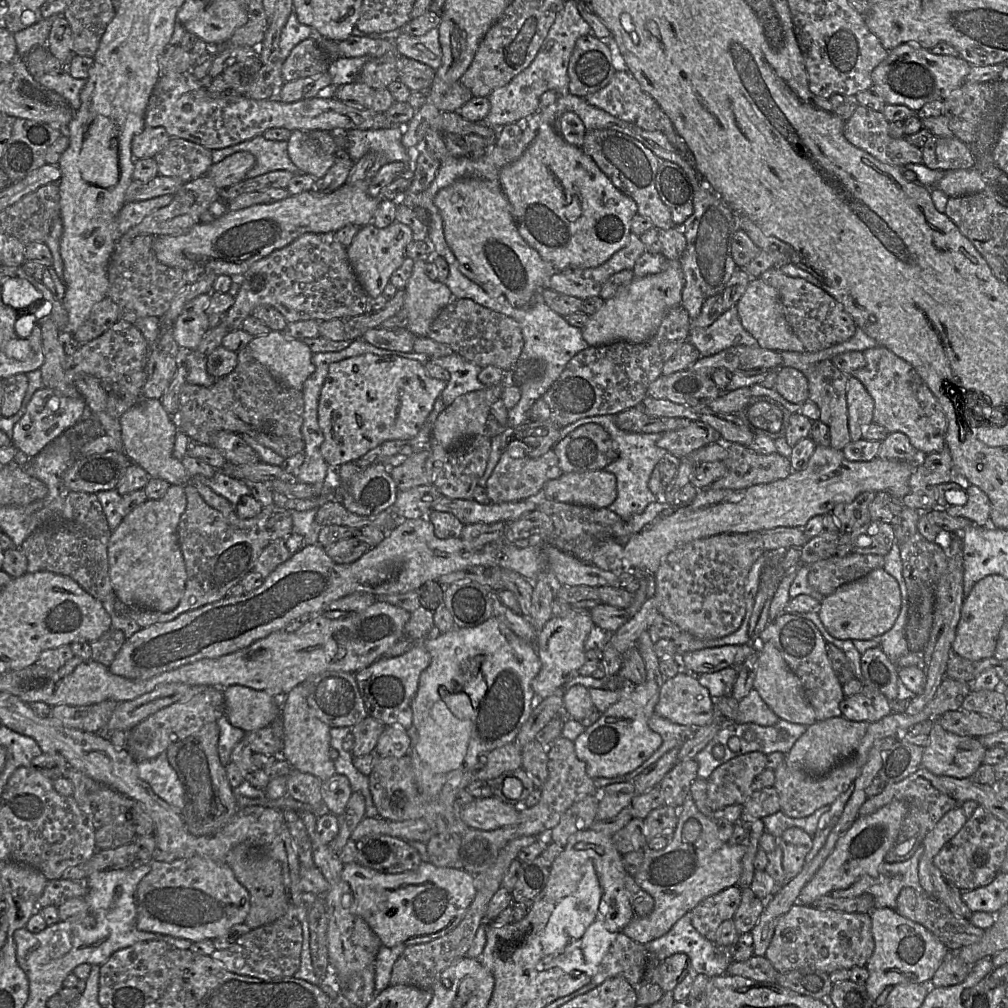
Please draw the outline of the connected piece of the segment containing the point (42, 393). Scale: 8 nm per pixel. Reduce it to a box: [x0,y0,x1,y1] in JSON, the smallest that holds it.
[12,387,86,458]

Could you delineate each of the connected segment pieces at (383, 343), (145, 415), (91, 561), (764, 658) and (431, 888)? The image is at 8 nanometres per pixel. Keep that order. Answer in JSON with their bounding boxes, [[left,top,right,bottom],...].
[[361,328,416,352],[120,398,236,515],[19,493,114,601],[753,642,817,726],[341,861,476,947]]

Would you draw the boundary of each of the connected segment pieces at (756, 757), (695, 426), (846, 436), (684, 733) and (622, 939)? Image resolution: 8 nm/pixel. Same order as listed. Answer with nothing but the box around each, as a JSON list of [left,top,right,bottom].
[[707,751,766,809],[657,421,722,460],[802,360,850,450],[613,713,697,784],[591,932,648,988]]

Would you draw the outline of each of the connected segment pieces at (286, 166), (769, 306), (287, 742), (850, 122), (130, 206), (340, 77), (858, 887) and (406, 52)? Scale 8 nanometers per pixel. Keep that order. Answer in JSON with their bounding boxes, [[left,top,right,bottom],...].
[[212,135,300,179],[736,278,806,352],[280,685,338,782],[843,105,922,168],[116,195,173,242],[319,56,370,98],[830,845,925,909],[394,27,442,70]]

